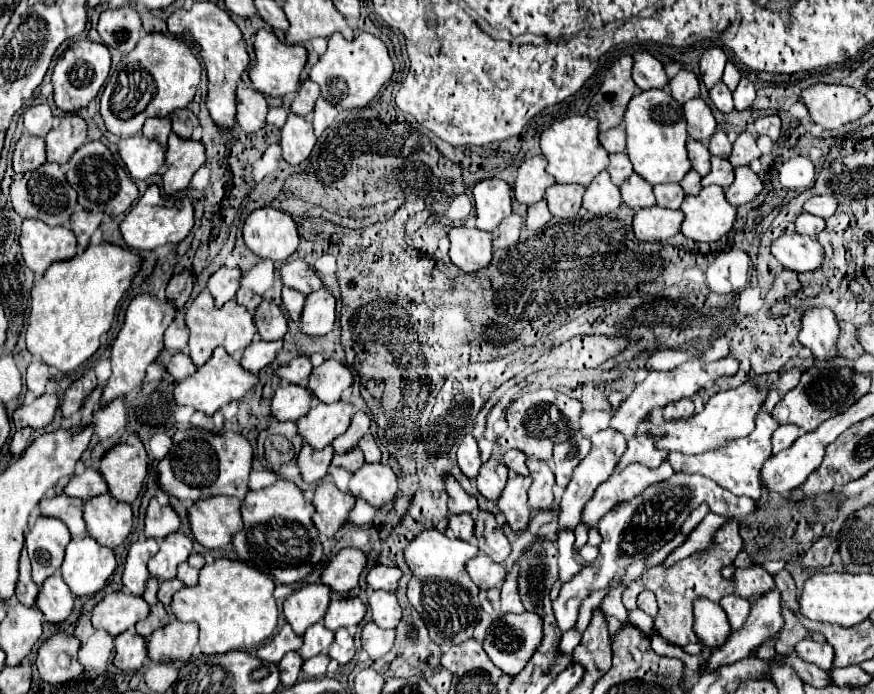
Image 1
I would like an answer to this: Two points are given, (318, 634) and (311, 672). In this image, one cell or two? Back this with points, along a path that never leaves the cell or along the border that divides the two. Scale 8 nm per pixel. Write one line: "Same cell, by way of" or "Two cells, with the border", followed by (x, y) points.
Two cells, with the border (304, 660), (307, 660), (308, 658), (313, 658), (314, 656), (317, 656), (321, 653), (327, 653)

